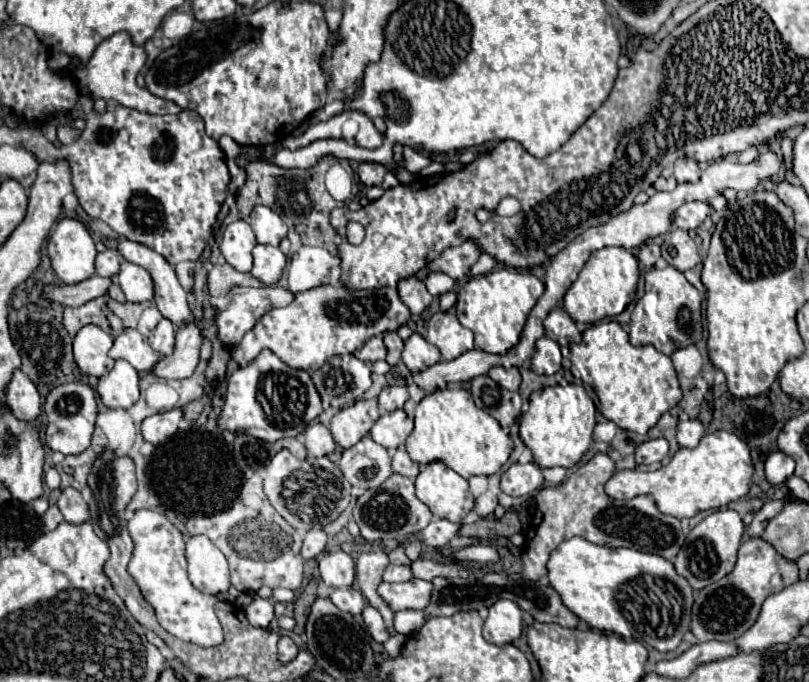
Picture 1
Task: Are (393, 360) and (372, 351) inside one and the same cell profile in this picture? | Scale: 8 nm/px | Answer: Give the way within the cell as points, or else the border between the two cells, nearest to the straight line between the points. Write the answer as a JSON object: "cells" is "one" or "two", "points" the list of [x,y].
{"cells":"two","points":[[384,335],[384,343],[387,349],[386,360]]}

